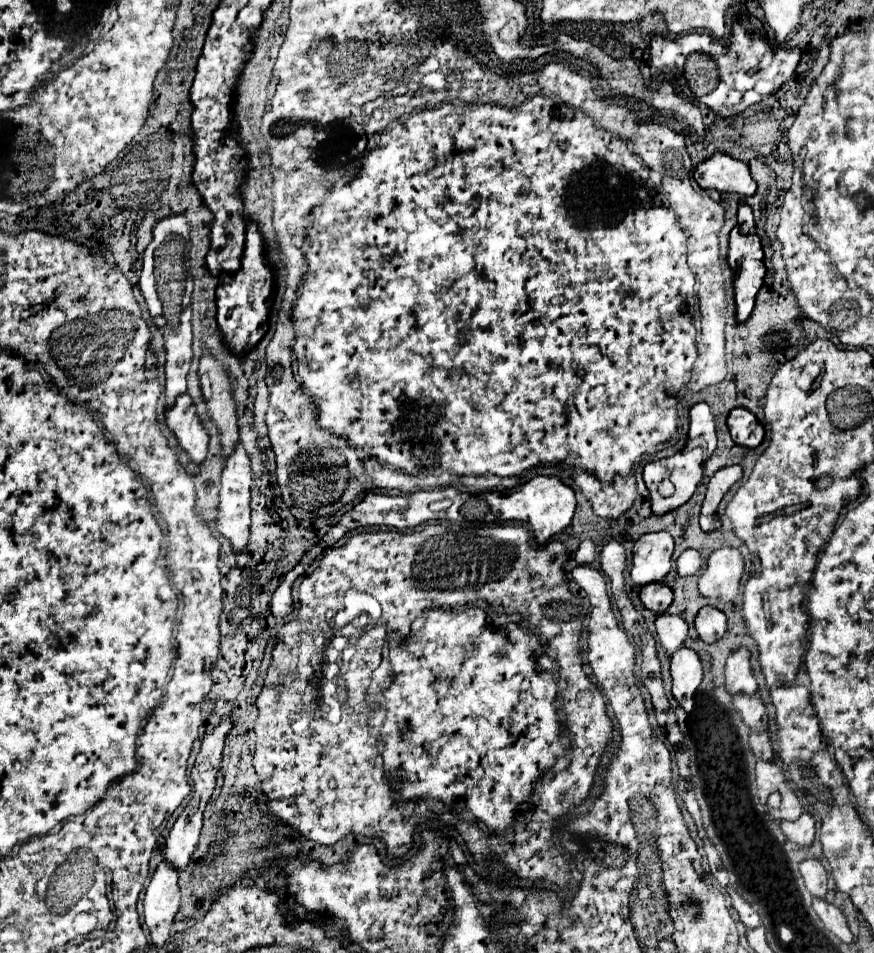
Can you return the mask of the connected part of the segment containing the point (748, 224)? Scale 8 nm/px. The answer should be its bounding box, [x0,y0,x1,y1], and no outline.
[728,202,766,322]

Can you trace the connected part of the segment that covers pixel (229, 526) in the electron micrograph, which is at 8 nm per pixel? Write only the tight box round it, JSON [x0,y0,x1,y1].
[218,442,252,552]

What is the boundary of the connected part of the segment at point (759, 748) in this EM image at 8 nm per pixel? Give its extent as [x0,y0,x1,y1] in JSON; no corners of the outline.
[750,730,774,760]

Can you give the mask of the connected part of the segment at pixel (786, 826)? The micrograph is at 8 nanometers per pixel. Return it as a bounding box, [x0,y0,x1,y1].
[782,812,814,844]

